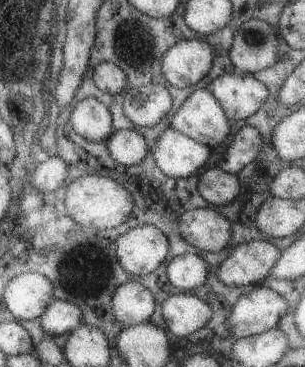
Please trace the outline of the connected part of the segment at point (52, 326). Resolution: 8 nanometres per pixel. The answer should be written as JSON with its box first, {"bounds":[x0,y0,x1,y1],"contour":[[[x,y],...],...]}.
{"bounds":[38,299,82,337],"contour":[[[52,299],[50,305],[44,309],[44,313],[38,317],[38,323],[44,331],[44,335],[56,337],[62,333],[72,333],[78,327],[82,327],[82,309],[68,301]]]}

